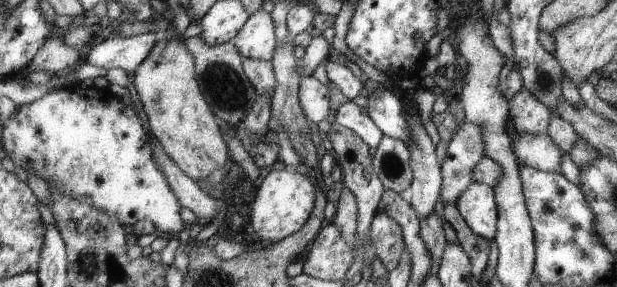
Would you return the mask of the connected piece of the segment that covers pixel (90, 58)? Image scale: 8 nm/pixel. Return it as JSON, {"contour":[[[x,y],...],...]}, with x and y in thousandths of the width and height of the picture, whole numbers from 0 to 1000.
{"contour":[[[245,111],[207,132],[183,118],[151,160],[135,213],[173,244],[193,233],[207,258],[229,226],[253,150],[251,118]]]}

